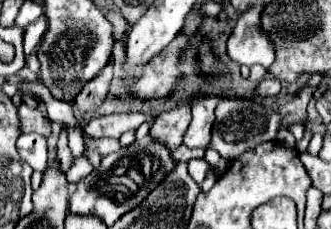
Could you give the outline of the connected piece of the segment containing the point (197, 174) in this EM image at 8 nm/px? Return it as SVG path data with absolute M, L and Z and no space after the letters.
M192 159L192 161L188 161L188 171L190 171L190 175L194 177L194 181L200 185L200 183L206 179L206 175L208 175L208 171L210 171L210 165L208 165L206 161Z

